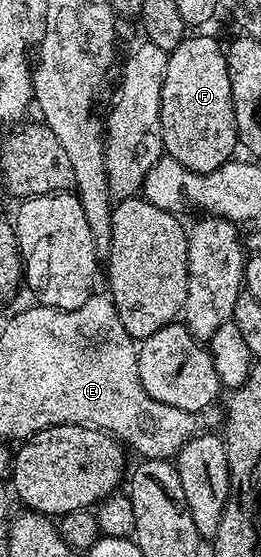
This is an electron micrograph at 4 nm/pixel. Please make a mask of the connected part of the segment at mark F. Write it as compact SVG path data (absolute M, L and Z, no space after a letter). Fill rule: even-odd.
M204 32L197 38L185 37L168 55L166 64L166 80L162 80L162 108L160 123L162 124L162 140L164 153L188 168L190 172L204 174L212 173L222 165L226 165L238 150L238 135L236 132L236 117L230 92L230 72L228 71L228 56L223 45L219 46L212 38L207 38Z

